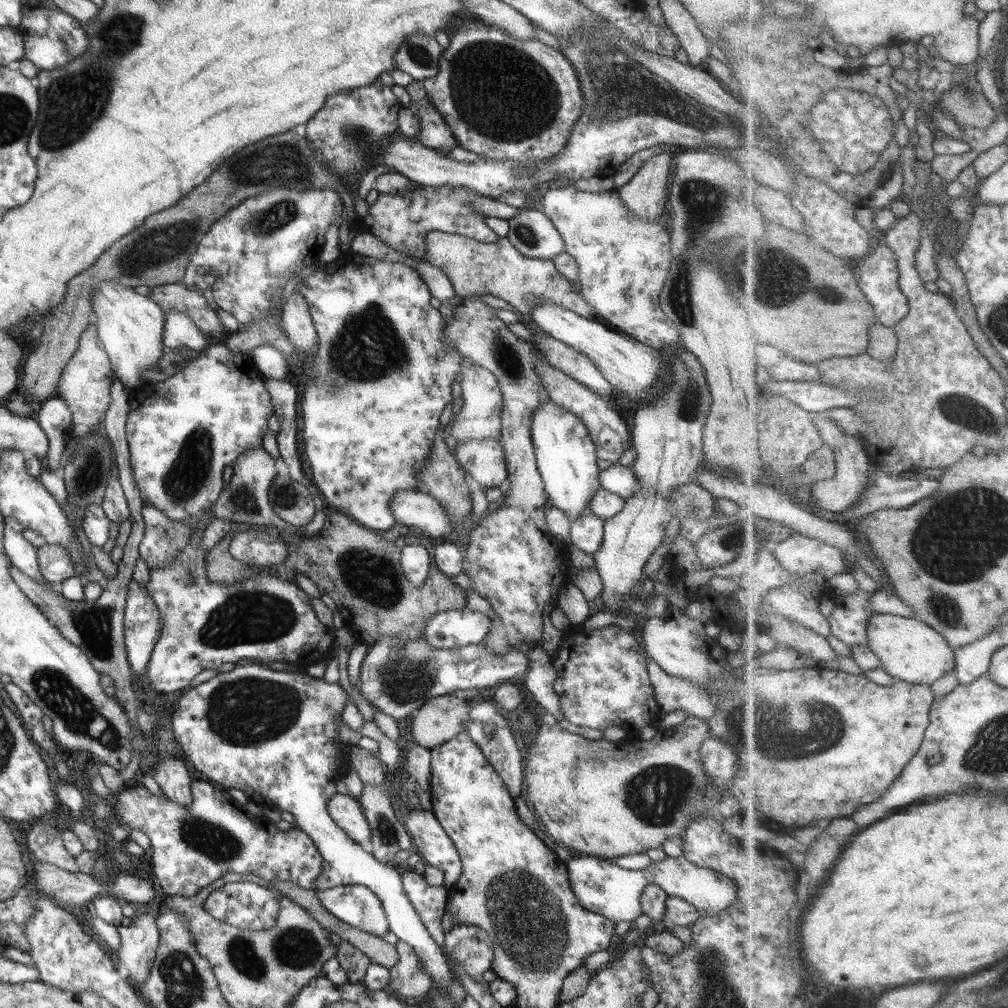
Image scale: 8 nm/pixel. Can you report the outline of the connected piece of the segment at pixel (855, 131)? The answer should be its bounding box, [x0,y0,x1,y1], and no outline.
[810,88,896,174]

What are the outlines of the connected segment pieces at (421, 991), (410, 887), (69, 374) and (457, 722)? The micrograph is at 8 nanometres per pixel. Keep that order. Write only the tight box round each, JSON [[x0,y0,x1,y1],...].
[[390,940,435,1004],[403,870,449,947],[57,324,115,438],[412,695,469,750]]

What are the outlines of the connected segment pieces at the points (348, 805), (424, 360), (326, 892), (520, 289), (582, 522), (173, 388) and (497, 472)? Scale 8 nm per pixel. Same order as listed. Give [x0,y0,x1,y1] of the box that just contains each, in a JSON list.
[[327,793,371,853],[295,251,462,533],[317,884,389,937],[422,231,603,322],[568,512,605,554],[124,342,274,524],[455,437,508,488]]

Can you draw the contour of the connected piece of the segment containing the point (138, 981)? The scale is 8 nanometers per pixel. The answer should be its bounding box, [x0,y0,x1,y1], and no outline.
[116,915,160,988]

